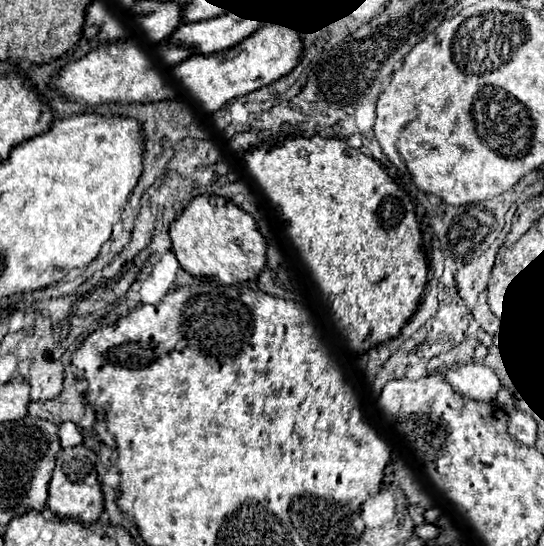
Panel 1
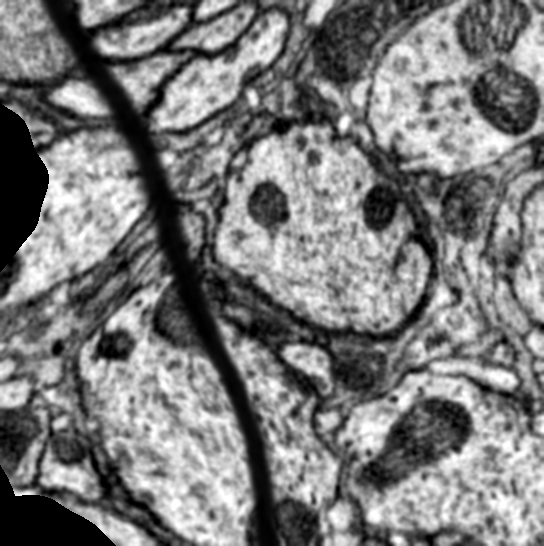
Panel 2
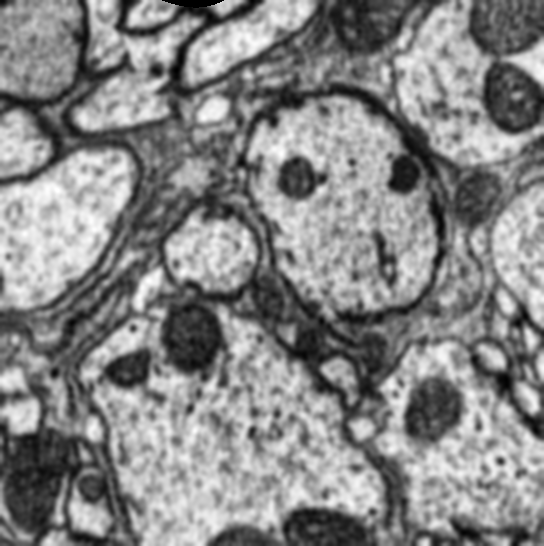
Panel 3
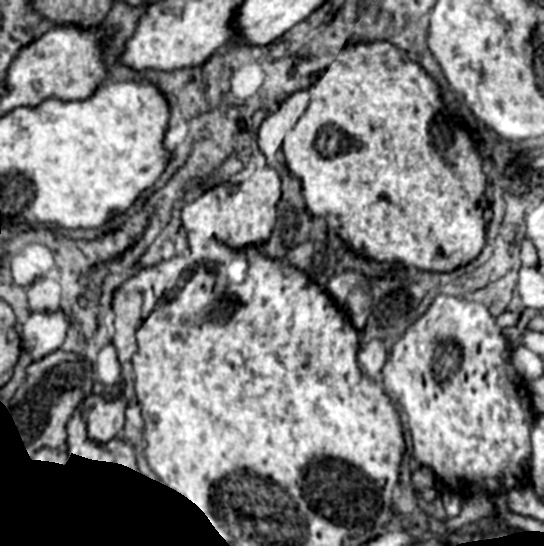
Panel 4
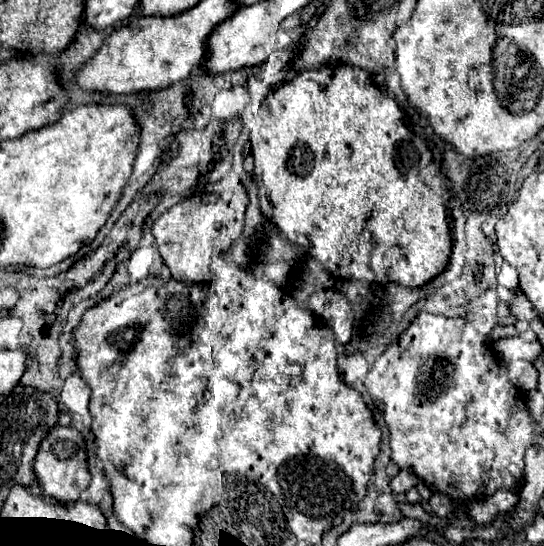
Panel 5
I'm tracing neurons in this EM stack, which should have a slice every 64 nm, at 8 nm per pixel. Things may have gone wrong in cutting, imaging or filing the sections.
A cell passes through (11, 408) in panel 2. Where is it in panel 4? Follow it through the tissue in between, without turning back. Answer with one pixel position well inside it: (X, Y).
(45, 334)

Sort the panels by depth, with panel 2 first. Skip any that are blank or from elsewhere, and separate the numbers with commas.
2, 1, 3, 5, 4

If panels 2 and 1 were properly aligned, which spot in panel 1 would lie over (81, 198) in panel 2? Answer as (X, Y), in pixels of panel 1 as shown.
(55, 202)

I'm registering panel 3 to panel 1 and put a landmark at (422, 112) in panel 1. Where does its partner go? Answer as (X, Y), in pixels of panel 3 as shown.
(439, 77)

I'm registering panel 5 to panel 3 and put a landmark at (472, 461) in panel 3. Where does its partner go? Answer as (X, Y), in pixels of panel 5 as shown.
(463, 432)

